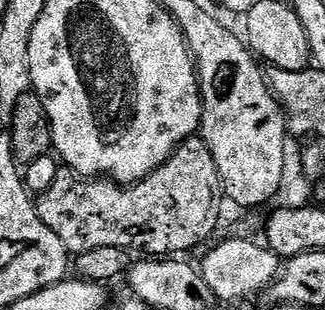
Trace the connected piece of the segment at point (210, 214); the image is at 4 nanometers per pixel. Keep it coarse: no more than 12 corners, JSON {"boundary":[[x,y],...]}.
{"boundary":[[201,138],[129,186],[59,167],[36,200],[67,253],[190,254],[220,225]]}

